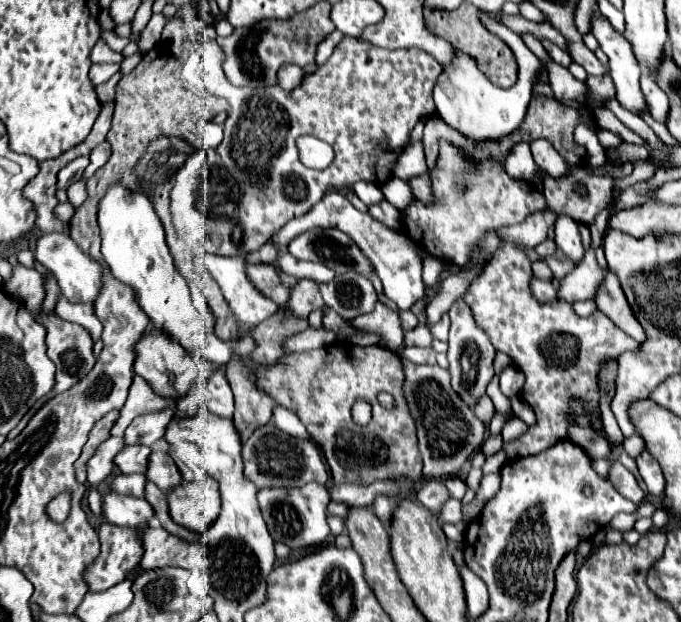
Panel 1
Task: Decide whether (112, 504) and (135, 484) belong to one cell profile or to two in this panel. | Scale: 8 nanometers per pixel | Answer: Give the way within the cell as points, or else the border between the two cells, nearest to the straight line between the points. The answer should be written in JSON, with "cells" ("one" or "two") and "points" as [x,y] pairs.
{"cells":"two","points":[[107,490],[113,493],[118,493],[119,495],[128,495],[131,497],[144,498]]}

